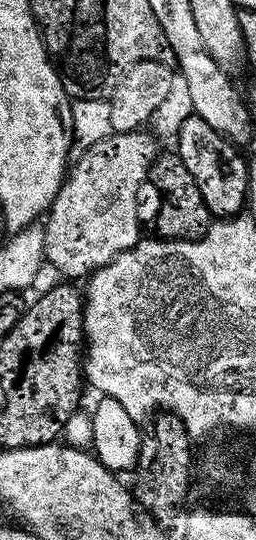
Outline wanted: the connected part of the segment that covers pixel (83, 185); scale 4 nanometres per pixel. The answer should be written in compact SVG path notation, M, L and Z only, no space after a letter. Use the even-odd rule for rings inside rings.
M145 129L123 134L111 132L106 138L85 147L78 163L69 167L54 203L44 215L42 252L66 280L85 279L110 263L120 252L140 240L138 234L138 189L147 181L160 149Z

